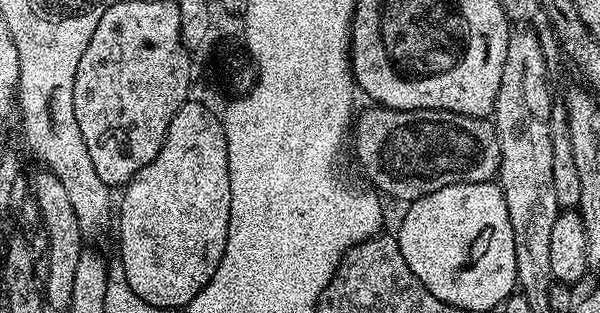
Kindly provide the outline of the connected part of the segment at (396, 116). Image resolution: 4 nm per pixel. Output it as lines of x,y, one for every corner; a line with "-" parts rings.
375,108
368,109
361,117
359,114
355,118
354,128
350,133
350,145
356,148
356,161
360,164
361,171
368,176
367,184
385,198
397,197
403,203
411,203
447,185
492,181
499,174
500,147
491,120
441,109

